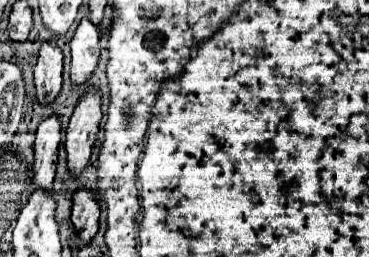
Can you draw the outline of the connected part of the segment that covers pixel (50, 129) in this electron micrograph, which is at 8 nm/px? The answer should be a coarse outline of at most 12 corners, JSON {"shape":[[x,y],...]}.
{"shape":[[44,119],[36,131],[32,183],[52,191],[60,121]]}

